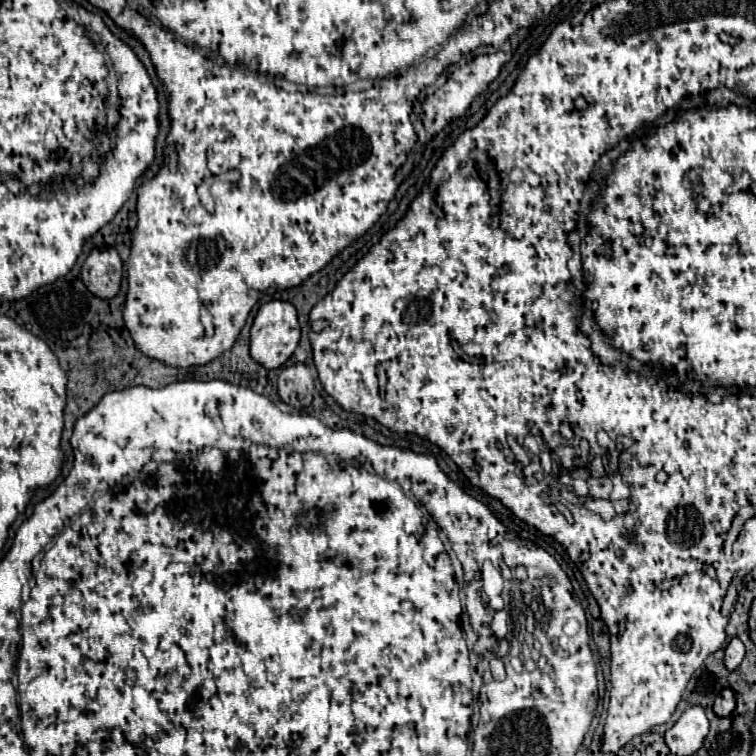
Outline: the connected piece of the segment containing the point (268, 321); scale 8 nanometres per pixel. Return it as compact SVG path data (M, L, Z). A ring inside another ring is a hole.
M281 300L267 302L259 308L259 312L253 320L253 326L251 326L251 358L267 370L279 368L295 352L295 348L299 344L299 336L301 336L301 328L297 322L295 306L289 302L281 302Z

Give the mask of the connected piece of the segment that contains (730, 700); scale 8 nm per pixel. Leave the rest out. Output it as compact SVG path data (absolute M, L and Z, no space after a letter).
M731 688L723 690L717 698L715 698L715 704L713 704L713 712L717 716L729 716L731 712L735 710L735 692Z

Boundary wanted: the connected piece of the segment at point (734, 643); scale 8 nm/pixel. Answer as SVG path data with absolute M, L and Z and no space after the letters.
M733 638L725 648L725 666L727 666L727 670L735 670L741 664L743 658L745 658L743 642L739 638Z

